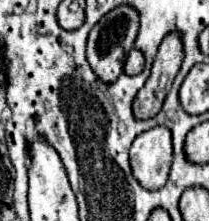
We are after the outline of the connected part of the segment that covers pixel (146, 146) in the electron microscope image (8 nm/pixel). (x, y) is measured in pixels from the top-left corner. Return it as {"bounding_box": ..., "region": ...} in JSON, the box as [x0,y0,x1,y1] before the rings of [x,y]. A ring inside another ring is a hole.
{"bounding_box":[130,127,172,191],"region":[[[154,127],[138,135],[130,147],[130,165],[136,181],[148,191],[158,191],[168,179],[172,141],[166,127]]]}

